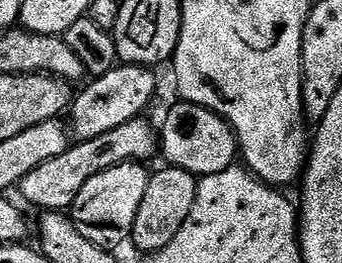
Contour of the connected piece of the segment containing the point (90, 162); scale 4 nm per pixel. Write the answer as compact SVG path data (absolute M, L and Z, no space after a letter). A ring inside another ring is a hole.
M137 119L130 123L122 123L122 127L114 127L114 131L106 131L106 135L98 135L98 139L69 144L68 150L58 159L50 159L42 163L42 167L34 167L30 175L26 175L19 183L18 193L21 193L32 205L37 205L40 211L68 211L78 199L78 191L94 179L102 171L127 161L148 163L152 156L157 156L160 149L160 139L157 130L145 119Z

